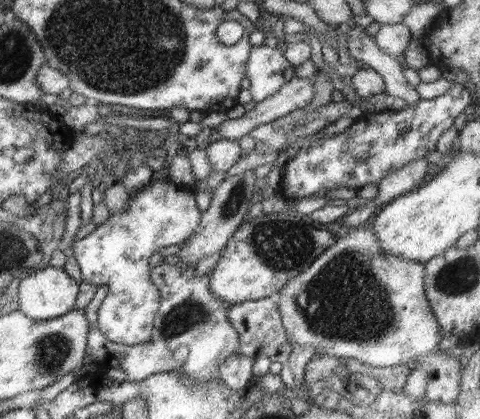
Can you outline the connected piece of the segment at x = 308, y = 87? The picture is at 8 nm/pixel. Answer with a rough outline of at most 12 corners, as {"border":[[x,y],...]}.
{"border":[[295,76],[240,118],[218,130],[238,141],[254,128],[304,108],[311,79]]}

